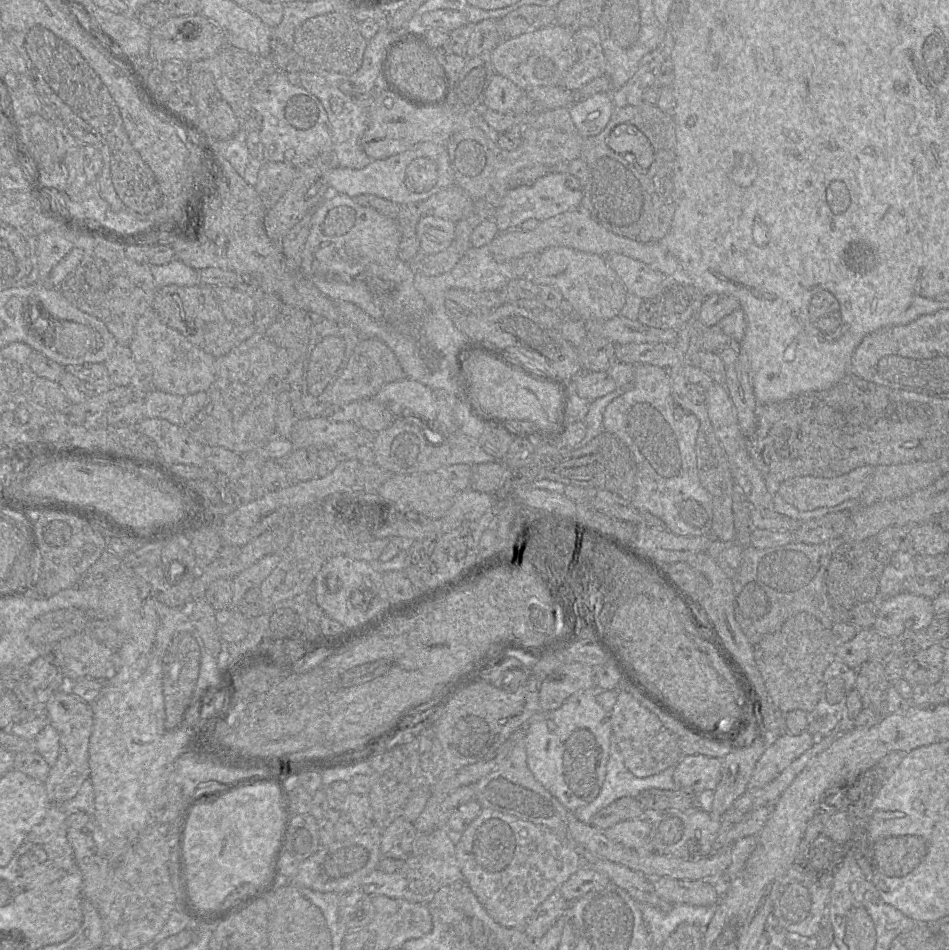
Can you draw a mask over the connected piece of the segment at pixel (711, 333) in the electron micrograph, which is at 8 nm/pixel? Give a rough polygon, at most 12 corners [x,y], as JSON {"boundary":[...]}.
{"boundary":[[737,309],[704,330],[701,349],[719,353],[741,342],[746,316]]}

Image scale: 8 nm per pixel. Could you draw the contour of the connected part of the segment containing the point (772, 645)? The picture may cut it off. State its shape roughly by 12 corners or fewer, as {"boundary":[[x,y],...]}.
{"boundary":[[806,612],[753,645],[784,713],[810,713],[836,659],[830,629]]}

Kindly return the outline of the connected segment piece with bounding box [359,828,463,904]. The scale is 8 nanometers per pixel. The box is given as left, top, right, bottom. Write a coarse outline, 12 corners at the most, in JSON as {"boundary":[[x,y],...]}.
{"boundary":[[443,828],[417,836],[399,870],[375,869],[369,896],[427,904],[463,881],[455,844]]}

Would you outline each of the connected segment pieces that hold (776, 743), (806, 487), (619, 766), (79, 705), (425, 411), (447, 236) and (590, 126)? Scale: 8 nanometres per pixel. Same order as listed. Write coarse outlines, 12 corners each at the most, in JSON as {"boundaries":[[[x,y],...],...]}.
{"boundaries":[[[808,730],[771,738],[748,788],[775,779],[814,743]],[[875,467],[838,477],[797,476],[777,493],[799,511],[858,498]],[[611,732],[607,772],[591,803],[573,815],[590,824],[597,812],[622,797],[652,788],[679,790],[674,767],[649,777],[626,768]],[[56,691],[45,715],[59,753],[43,782],[50,805],[89,778],[90,703]],[[405,377],[371,399],[395,417],[436,421],[434,392]],[[422,216],[416,226],[420,252],[447,249],[455,223]],[[600,92],[569,107],[583,138],[599,134],[614,104]]]}

